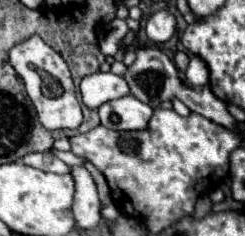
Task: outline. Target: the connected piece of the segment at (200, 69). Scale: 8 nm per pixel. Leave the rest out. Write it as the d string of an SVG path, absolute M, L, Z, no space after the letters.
M192 55L185 71L187 84L191 86L209 85L209 70L206 63L198 56Z

